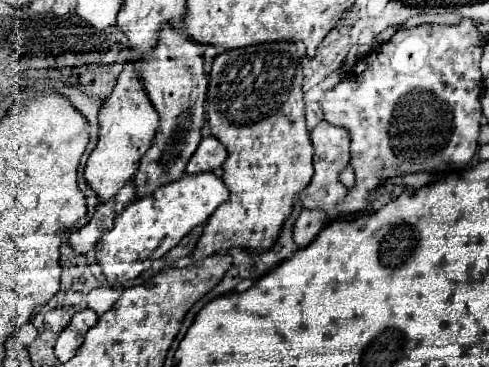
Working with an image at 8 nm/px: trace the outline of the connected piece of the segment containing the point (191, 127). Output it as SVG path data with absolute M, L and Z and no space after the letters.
M167 26L161 28L157 46L149 52L147 58L135 62L145 90L159 112L159 128L153 138L149 154L141 158L141 166L133 178L137 186L137 196L153 194L163 184L169 184L185 174L185 166L197 144L201 142L201 126L205 124L205 92L207 92L207 74L203 70L203 56L199 54L201 44L187 38L181 30Z

